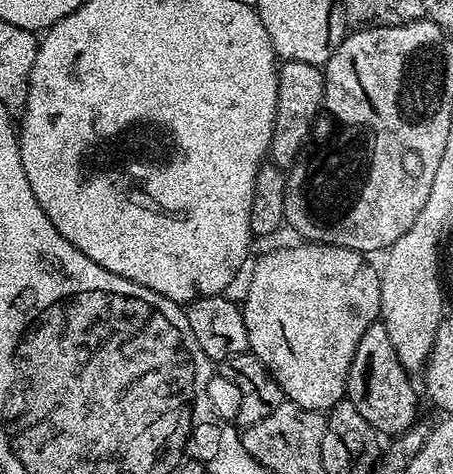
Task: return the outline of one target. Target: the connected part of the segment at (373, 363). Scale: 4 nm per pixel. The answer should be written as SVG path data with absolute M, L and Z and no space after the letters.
M382 321L372 322L361 337L360 347L368 350L367 376L364 399L358 401L357 407L364 419L381 436L398 436L405 433L416 422L420 398L415 393L411 381L406 378L399 355L390 341L390 335Z

